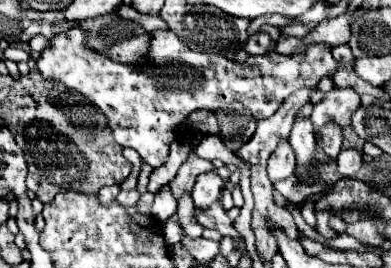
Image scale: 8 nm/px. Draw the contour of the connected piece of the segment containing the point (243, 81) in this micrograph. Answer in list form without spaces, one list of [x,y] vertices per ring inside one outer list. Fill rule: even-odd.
[[[79,27],[55,35],[49,47],[41,51],[37,69],[43,79],[79,93],[95,105],[107,117],[115,141],[135,149],[153,169],[165,163],[171,143],[193,111],[217,111],[241,103],[255,119],[267,119],[291,93],[317,89],[321,77],[337,73],[329,45],[311,45],[303,55],[279,55],[275,51],[251,55],[241,65],[217,53],[195,53],[173,31],[165,29],[153,31],[149,53],[141,63],[119,63],[91,49],[89,37],[89,31]]]

